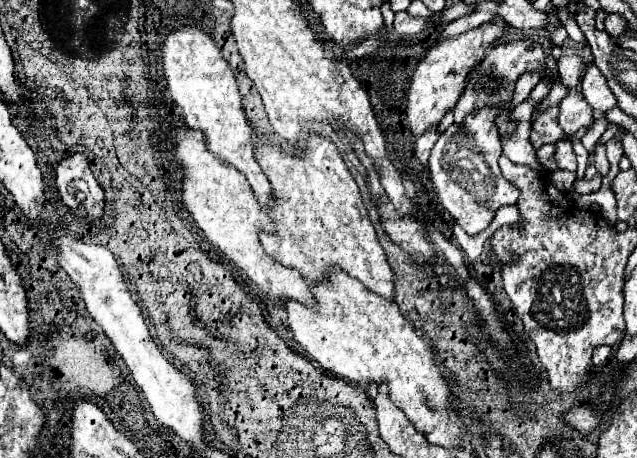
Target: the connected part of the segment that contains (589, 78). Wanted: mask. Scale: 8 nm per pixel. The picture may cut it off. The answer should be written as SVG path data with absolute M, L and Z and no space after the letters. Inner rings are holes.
M594 63L588 65L581 88L585 100L593 106L593 109L606 112L617 107L616 97L609 90L605 76Z

